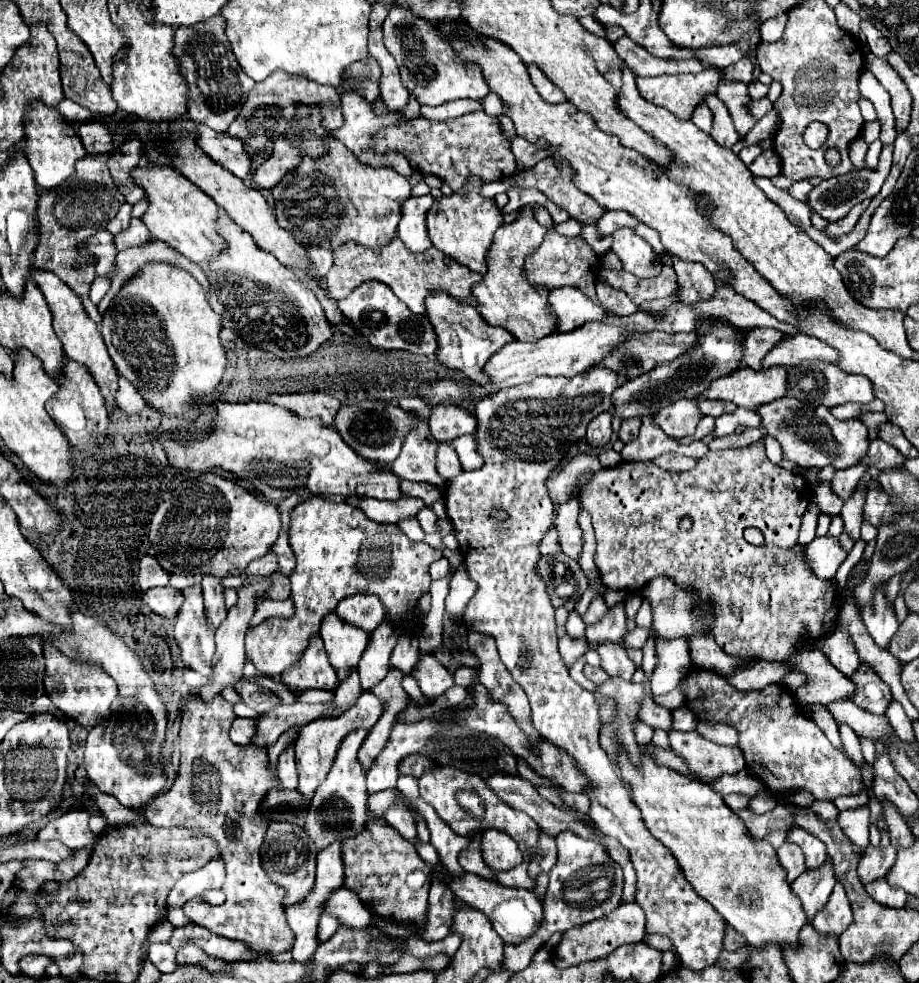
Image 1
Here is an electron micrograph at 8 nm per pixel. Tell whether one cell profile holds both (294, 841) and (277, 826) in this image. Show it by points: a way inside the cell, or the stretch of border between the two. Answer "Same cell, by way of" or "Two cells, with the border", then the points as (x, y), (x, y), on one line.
Same cell, by way of (285, 837)

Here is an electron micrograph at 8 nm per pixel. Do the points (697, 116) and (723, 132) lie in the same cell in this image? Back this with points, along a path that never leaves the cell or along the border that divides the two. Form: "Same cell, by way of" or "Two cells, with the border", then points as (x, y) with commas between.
Two cells, with the border (704, 102), (712, 112), (713, 121), (711, 134)

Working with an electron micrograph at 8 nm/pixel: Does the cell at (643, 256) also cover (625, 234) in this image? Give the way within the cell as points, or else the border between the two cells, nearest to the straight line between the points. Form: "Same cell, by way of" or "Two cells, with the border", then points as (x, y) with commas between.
Same cell, by way of (632, 252)

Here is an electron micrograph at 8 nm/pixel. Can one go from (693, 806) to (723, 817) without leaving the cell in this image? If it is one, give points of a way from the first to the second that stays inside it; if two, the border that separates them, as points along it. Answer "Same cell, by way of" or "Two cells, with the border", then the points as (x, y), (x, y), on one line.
Same cell, by way of (706, 814)

